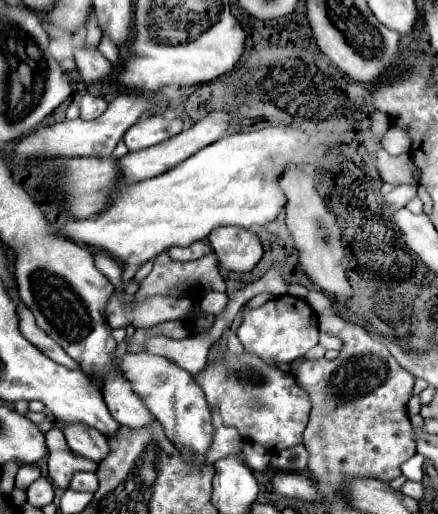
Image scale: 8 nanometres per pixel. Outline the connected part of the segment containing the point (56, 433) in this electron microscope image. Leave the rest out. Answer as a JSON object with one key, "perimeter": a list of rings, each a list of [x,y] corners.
{"perimeter":[[[52,428],[50,432],[46,432],[46,446],[48,446],[48,474],[58,488],[66,490],[76,472],[96,472],[98,468],[96,462],[78,456],[68,448],[60,428]]]}

